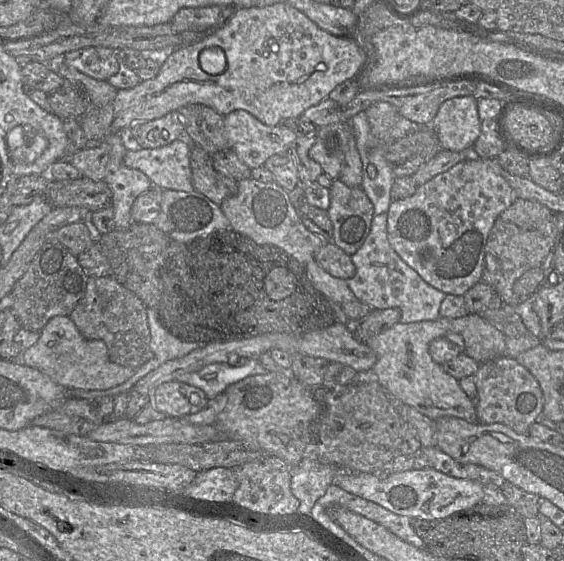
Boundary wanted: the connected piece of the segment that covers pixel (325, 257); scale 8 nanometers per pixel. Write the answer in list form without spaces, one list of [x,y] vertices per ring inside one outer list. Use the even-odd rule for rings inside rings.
[[[328,242],[315,253],[317,264],[328,274],[340,279],[350,279],[356,273],[351,255],[345,253],[333,242]]]

